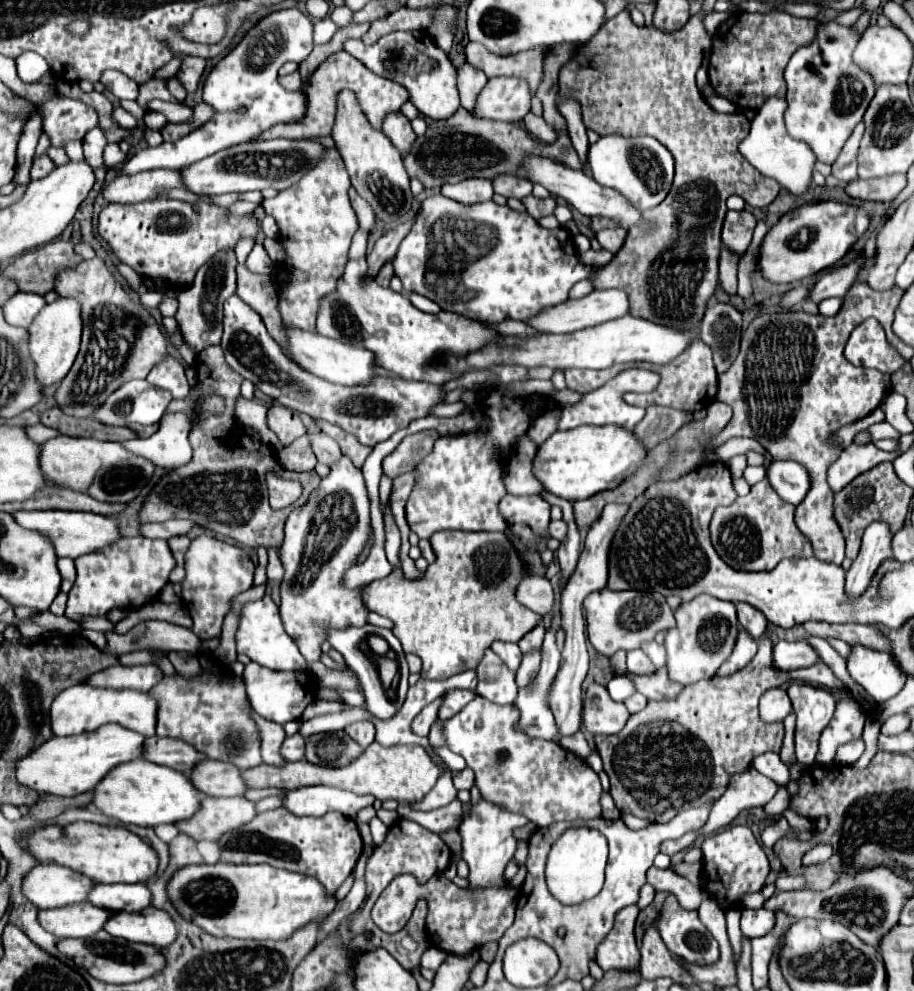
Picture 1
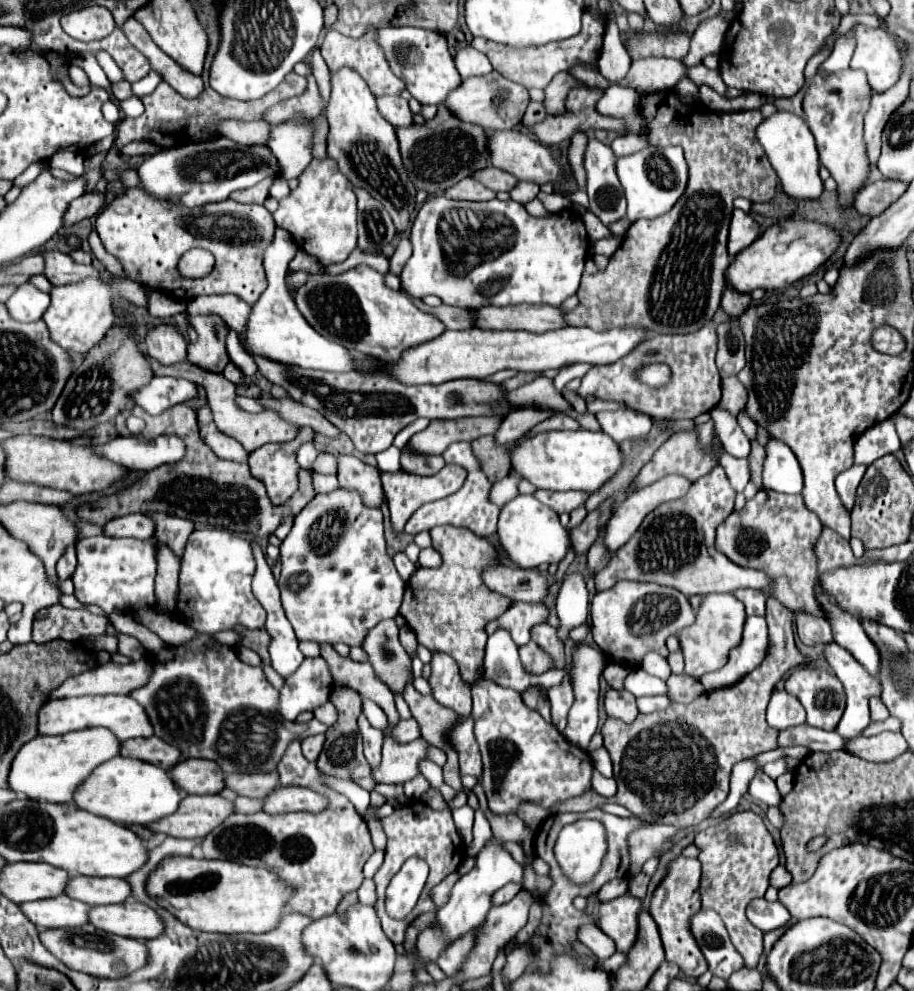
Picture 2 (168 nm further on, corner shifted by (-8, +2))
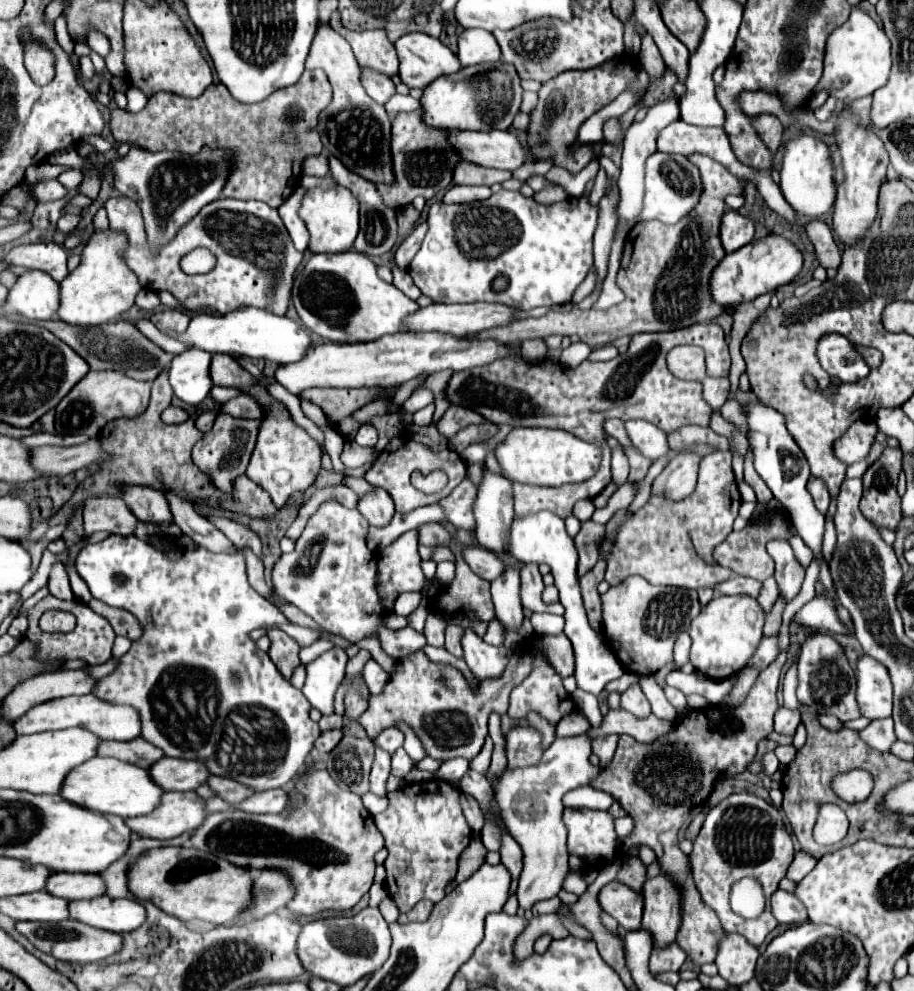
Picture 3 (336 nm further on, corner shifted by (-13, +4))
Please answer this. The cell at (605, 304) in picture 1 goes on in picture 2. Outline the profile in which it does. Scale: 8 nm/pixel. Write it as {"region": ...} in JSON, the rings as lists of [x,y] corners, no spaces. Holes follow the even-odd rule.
{"region":[[[506,305],[506,307],[478,307],[470,309],[474,327],[488,331],[534,331],[544,333],[566,327],[564,313],[550,305]]]}

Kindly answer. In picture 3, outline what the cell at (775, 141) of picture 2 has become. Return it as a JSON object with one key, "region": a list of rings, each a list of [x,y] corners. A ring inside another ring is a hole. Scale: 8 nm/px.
{"region":[[[799,135],[785,143],[783,151],[783,167],[781,167],[781,193],[787,203],[801,215],[807,217],[821,217],[825,215],[835,203],[835,185],[833,185],[833,171],[829,159],[829,147],[813,137],[813,135]]]}

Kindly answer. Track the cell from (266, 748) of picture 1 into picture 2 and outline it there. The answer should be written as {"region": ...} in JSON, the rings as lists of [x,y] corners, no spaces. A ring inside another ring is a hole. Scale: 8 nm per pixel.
{"region":[[[292,741],[278,765],[280,783],[285,786],[292,784],[310,788],[326,796],[328,805],[320,813],[310,813],[310,811],[296,811],[296,813],[286,813],[286,815],[268,815],[264,811],[252,813],[252,815],[242,815],[234,813],[230,815],[224,823],[220,823],[216,829],[212,829],[204,841],[202,841],[202,853],[206,859],[226,859],[234,863],[242,863],[248,867],[264,867],[278,875],[280,881],[286,883],[288,889],[292,889],[290,901],[286,903],[286,911],[292,913],[302,913],[310,919],[320,919],[336,913],[336,907],[340,899],[350,893],[358,891],[358,887],[364,881],[362,867],[368,861],[368,857],[374,853],[374,845],[370,841],[370,831],[366,821],[358,815],[354,805],[344,797],[342,793],[330,789],[320,779],[320,771],[314,763],[306,761],[302,751],[300,751],[300,741]]]}

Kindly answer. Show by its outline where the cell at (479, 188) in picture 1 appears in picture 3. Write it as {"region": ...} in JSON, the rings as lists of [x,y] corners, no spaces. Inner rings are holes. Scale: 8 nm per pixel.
{"region":[[[453,185],[443,201],[445,203],[469,203],[469,201],[481,201],[491,197],[491,189],[489,187],[469,187],[469,185]]]}

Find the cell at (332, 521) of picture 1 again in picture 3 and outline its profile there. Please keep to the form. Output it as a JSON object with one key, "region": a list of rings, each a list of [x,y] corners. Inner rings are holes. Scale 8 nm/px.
{"region":[[[329,499],[321,503],[321,507],[309,517],[305,531],[295,541],[295,551],[289,555],[281,555],[281,559],[273,567],[273,587],[275,591],[307,613],[317,625],[327,629],[329,633],[341,635],[351,643],[357,643],[366,637],[378,637],[383,651],[393,657],[401,659],[403,655],[411,655],[425,647],[425,635],[411,627],[399,630],[389,629],[383,621],[387,607],[383,607],[383,599],[377,587],[377,559],[367,547],[367,531],[369,523],[359,515],[357,509],[347,509],[339,501]]]}

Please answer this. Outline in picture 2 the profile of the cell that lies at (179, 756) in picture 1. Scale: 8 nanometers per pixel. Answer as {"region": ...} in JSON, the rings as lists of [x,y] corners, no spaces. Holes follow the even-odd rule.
{"region":[[[158,737],[126,739],[120,743],[120,755],[140,759],[162,769],[170,769],[174,767],[174,763],[180,761],[178,749],[174,749],[172,745],[166,745],[166,741],[160,741]]]}

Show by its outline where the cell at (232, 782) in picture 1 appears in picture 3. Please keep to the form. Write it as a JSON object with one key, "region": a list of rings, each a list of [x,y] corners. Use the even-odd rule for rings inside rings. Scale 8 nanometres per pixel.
{"region":[[[163,757],[149,769],[149,773],[163,791],[195,791],[209,779],[205,763],[195,759]]]}

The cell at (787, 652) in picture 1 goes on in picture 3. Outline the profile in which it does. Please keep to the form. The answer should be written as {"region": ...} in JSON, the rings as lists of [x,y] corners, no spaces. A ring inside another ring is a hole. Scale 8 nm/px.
{"region":[[[861,655],[857,659],[855,675],[857,675],[857,703],[861,715],[867,719],[889,717],[893,687],[887,669],[879,661]]]}

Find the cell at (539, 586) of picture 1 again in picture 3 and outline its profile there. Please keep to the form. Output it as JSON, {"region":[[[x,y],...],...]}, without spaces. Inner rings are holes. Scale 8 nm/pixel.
{"region":[[[465,547],[463,551],[463,557],[467,561],[467,565],[483,579],[487,581],[493,581],[497,579],[499,575],[503,575],[503,571],[507,569],[505,561],[493,553],[493,551],[487,551],[485,547]]]}

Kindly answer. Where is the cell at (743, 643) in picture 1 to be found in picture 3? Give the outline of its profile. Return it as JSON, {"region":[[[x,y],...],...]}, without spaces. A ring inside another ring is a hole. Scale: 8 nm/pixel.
{"region":[[[769,577],[769,579],[763,583],[763,589],[761,589],[761,595],[759,595],[757,601],[759,601],[759,605],[763,607],[763,611],[769,613],[771,607],[773,607],[773,603],[777,601],[777,597],[779,597],[779,593],[777,593],[777,583],[775,583],[773,577]]]}

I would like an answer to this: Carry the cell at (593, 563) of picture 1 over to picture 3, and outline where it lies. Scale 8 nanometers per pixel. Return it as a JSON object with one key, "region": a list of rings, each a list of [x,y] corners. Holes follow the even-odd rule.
{"region":[[[679,455],[675,457],[663,473],[653,481],[651,497],[667,497],[671,501],[681,501],[689,497],[697,487],[697,467],[699,457],[695,455]]]}

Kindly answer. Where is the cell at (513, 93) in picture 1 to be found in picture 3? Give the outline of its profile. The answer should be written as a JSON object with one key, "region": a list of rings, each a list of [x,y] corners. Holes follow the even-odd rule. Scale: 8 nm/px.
{"region":[[[501,61],[463,67],[453,75],[439,77],[429,87],[423,89],[423,121],[433,127],[443,127],[449,131],[493,131],[509,129],[521,107],[521,81],[511,65]]]}

